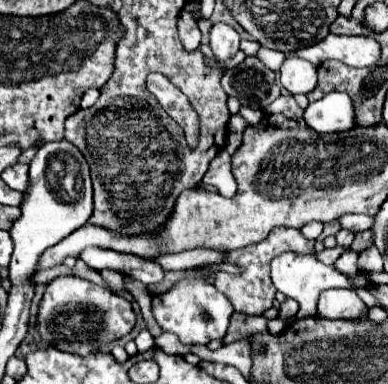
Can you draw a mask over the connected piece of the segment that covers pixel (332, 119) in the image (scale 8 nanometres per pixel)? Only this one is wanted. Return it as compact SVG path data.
M329 93L305 109L305 123L317 133L339 133L355 127L353 101L345 93Z

